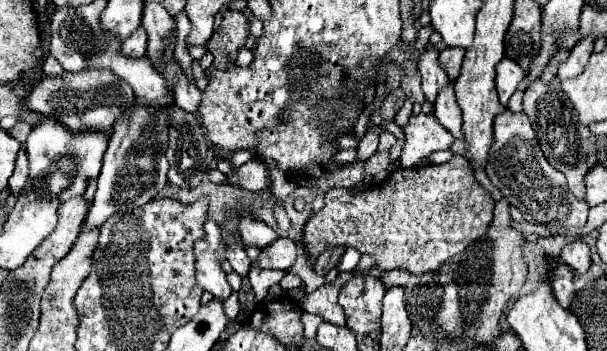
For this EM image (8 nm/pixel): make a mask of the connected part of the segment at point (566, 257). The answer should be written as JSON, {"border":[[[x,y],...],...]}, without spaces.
{"border":[[[575,240],[571,244],[567,244],[561,254],[559,254],[561,262],[569,264],[575,272],[583,274],[587,272],[589,264],[591,264],[591,254],[589,254],[589,246],[583,242],[583,240]]]}

